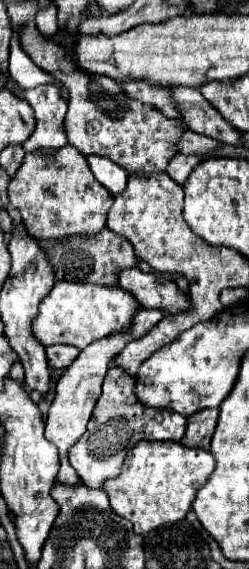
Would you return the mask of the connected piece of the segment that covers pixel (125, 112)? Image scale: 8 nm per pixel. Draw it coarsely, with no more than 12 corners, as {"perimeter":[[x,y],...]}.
{"perimeter":[[34,19],[20,47],[70,91],[68,141],[158,173],[184,129],[82,73]]}

